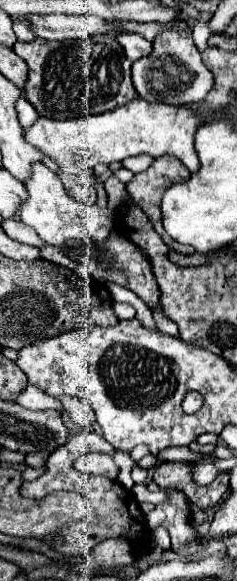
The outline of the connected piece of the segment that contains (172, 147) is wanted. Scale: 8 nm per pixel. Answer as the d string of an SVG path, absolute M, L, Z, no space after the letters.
M134 98L126 106L98 116L82 116L76 120L52 120L38 116L38 120L30 128L22 128L22 132L24 140L48 154L62 174L80 174L82 170L94 168L102 162L122 162L124 158L138 156L142 152L154 158L164 154L176 156L190 172L196 172L198 156L194 150L194 132L200 124L202 116L188 106L148 104L142 98Z

